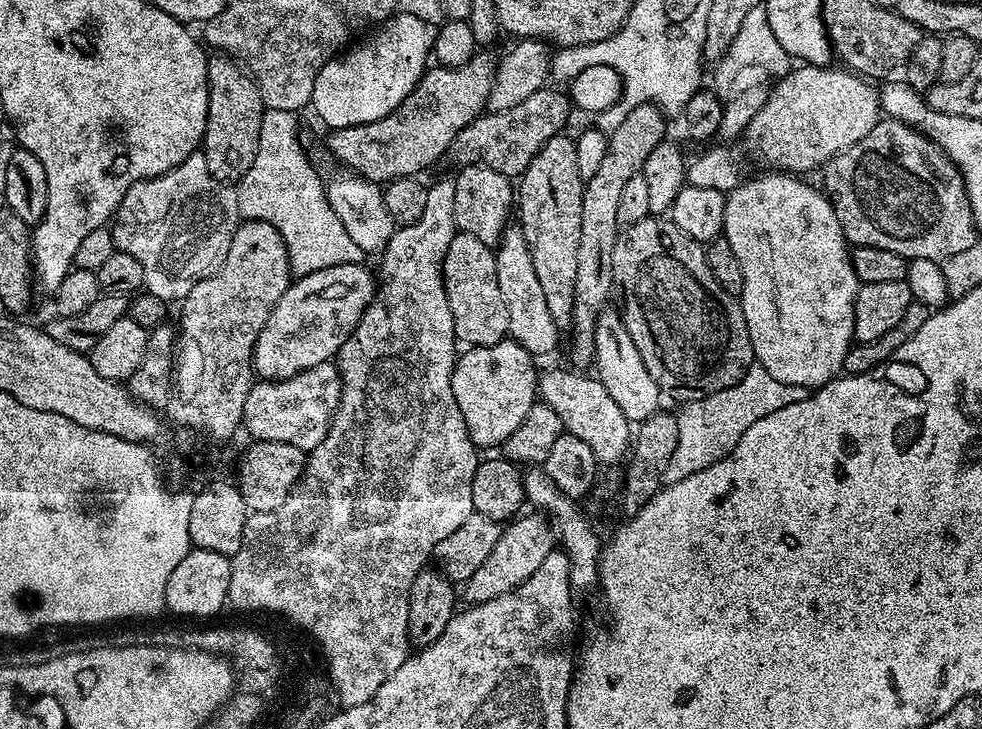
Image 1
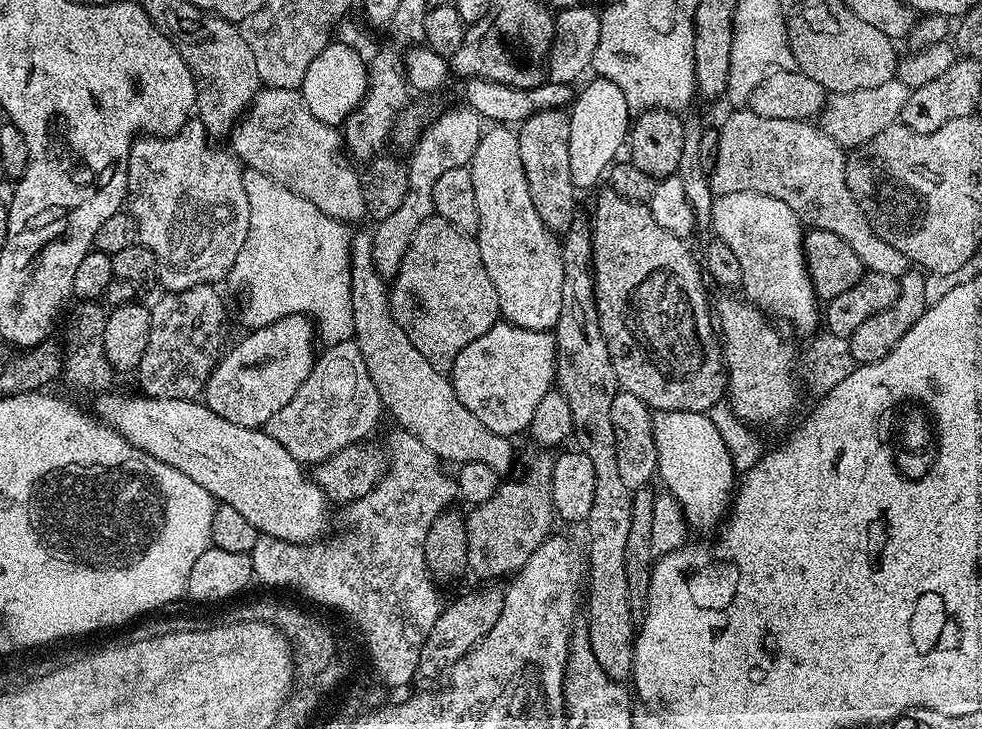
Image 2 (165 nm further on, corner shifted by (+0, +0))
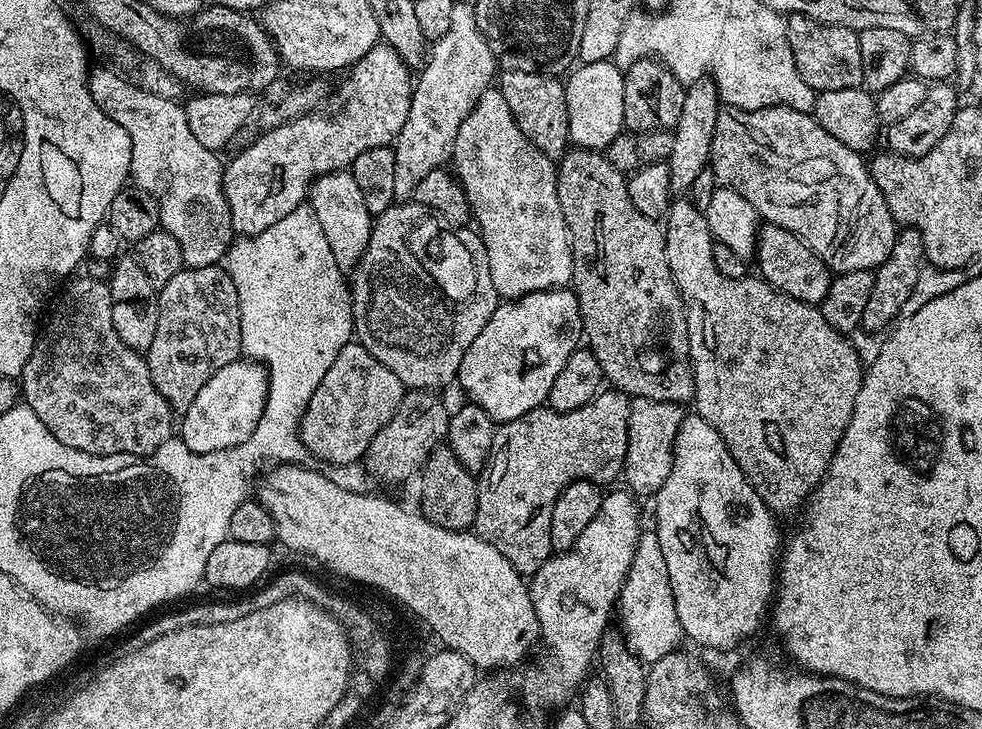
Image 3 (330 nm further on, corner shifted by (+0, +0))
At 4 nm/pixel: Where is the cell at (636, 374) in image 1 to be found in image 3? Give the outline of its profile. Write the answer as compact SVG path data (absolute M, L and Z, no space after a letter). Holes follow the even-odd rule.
M695 414L685 415L682 426L678 430L678 438L674 442L674 462L670 470L670 478L662 482L662 490L658 490L654 497L656 503L656 525L654 531L658 542L662 546L662 555L666 558L666 570L670 573L670 586L674 594L674 606L678 614L680 631L696 644L704 648L732 648L735 644L743 642L747 636L752 636L760 628L760 623L765 623L770 609L774 604L774 593L778 587L778 557L782 551L782 536L776 529L777 517L764 505L762 498L754 490L754 486L744 477L738 462L730 454L726 442L701 416Z

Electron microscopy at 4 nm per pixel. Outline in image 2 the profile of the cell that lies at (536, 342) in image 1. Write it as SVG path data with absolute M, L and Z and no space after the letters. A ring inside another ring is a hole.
M492 126L490 128L492 129L489 132L487 129L481 135L478 142L478 150L474 150L474 158L470 165L470 171L474 178L474 198L478 198L478 218L480 219L480 225L476 233L474 233L474 239L478 250L482 254L482 266L486 266L486 270L490 274L490 282L494 282L494 290L498 294L498 306L500 307L501 317L507 323L519 328L547 332L555 329L558 322L558 314L560 313L560 299L562 298L562 274L564 269L558 263L558 240L553 232L542 222L542 218L538 218L538 210L534 210L534 201L530 198L530 186L526 186L526 170L522 170L522 154L518 154L517 133L508 126Z

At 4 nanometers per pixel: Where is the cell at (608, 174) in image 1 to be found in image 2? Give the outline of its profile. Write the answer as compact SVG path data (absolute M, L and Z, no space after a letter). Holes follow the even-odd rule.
M577 223L571 230L563 233L562 247L558 252L558 263L564 269L562 274L562 298L560 313L554 329L556 337L556 378L555 387L570 402L570 414L574 417L572 436L577 440L579 451L590 458L594 465L594 503L590 506L590 514L586 521L588 527L588 625L586 631L590 650L594 650L594 658L598 658L598 666L611 680L627 681L632 674L634 662L634 641L637 629L632 628L632 608L634 602L630 598L630 585L626 583L626 541L630 534L630 514L632 513L633 489L622 482L622 474L618 470L618 454L614 438L614 422L610 422L610 406L614 406L614 398L618 391L614 362L610 358L610 350L606 346L606 338L602 338L600 311L596 309L596 281L592 270L592 229L587 223Z

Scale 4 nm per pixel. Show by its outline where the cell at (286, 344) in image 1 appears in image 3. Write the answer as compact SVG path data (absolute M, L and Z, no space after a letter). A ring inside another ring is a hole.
M241 358L222 366L198 390L198 398L182 413L178 424L179 439L184 441L191 452L206 454L238 446L254 434L258 418L262 418L268 397L268 370L262 364Z

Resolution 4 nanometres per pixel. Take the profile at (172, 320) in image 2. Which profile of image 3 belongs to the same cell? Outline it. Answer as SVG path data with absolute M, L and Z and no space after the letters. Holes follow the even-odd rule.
M211 264L201 268L181 268L164 288L159 289L156 302L158 310L158 330L154 330L154 342L150 342L146 353L150 378L158 386L158 394L166 398L173 413L182 414L198 398L198 390L206 386L210 377L222 370L230 362L241 359L242 326L240 325L240 307L238 290L230 278L227 267Z

